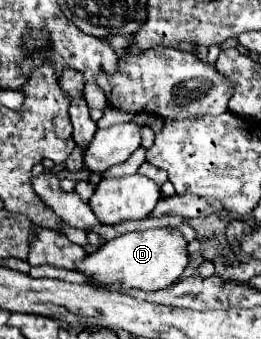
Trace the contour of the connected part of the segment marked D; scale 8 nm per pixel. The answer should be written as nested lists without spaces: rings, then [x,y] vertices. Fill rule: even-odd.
[[[157,227],[145,229],[135,233],[119,235],[117,239],[107,241],[95,253],[87,255],[77,269],[91,277],[93,283],[99,285],[113,285],[117,289],[143,289],[143,291],[157,291],[181,277],[185,267],[189,265],[189,249],[183,233],[177,227]]]

